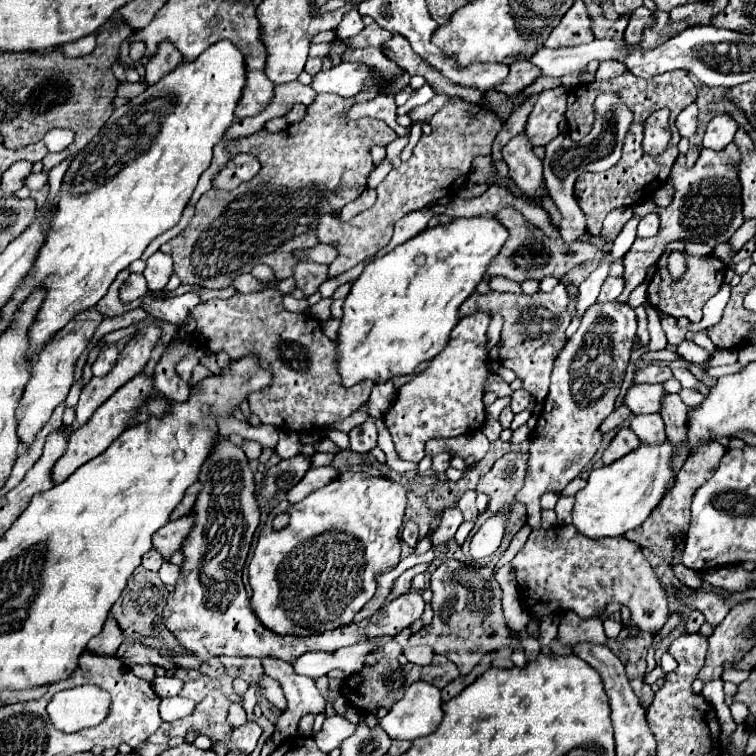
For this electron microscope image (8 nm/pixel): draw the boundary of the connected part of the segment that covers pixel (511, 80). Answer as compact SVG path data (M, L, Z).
M515 62L509 66L509 76L497 86L497 90L507 96L515 96L523 88L527 88L527 84L531 84L537 76L541 76L541 72L531 62Z

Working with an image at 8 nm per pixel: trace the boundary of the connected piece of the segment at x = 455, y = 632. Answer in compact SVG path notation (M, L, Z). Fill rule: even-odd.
M447 560L431 574L431 590L435 616L413 640L421 640L429 644L435 654L447 656L457 664L461 676L467 676L485 654L509 646L511 630L503 618L501 588L493 576L493 566L471 568L459 560Z

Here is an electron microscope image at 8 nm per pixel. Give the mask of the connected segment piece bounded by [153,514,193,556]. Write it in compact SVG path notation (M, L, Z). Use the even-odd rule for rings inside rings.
M191 514L179 518L179 520L167 522L163 528L159 528L159 532L155 532L153 548L161 556L171 556L175 550L179 550L179 544L183 544L183 540L187 538L187 532L191 530L191 524L193 524Z

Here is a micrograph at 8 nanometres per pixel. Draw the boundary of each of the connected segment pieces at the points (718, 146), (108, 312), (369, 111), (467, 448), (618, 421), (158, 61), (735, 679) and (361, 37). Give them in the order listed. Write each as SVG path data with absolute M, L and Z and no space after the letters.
M721 114L721 116L715 116L707 130L705 130L705 136L703 136L703 146L709 148L709 150L723 150L729 142L733 142L733 136L737 132L737 124L727 116L727 114Z
M123 270L123 272L117 276L115 284L111 284L107 296L95 306L99 314L113 318L113 316L121 316L121 314L125 314L125 312L129 312L129 310L133 310L133 308L137 308L141 305L145 296L141 296L141 298L138 298L134 302L129 302L129 304L123 304L123 302L119 300L119 288L121 288L121 284L127 280L127 276L129 276L129 270Z
M375 96L373 100L369 102L359 102L359 104L351 104L351 108L347 110L347 118L349 120L359 120L359 118L377 118L377 120L383 120L389 128L393 128L397 132L398 136L404 136L409 134L410 127L405 128L397 124L397 118L395 118L395 100L393 96Z
M473 432L473 434L451 438L451 440L431 440L431 442L427 442L427 452L439 454L443 450L453 451L455 456L463 456L463 458L475 456L479 460L487 454L489 440L487 440L487 436L483 436L483 432Z
M621 400L621 406L617 406L615 408L615 412L603 422L603 428L601 428L601 432L609 432L611 428L617 428L617 426L621 426L627 418L631 418L631 410L625 406L625 402Z
M161 44L159 52L149 60L145 66L145 82L147 86L157 84L163 76L173 72L183 62L183 56L177 48L171 48L171 44Z
M731 669L728 671L724 671L721 679L724 682L732 682L735 683L736 685L739 685L743 681L745 681L750 675L750 671L747 670L736 670L736 669Z
M369 24L357 36L353 36L349 42L353 48L365 48L365 46L381 48L381 44L387 42L391 36L393 36L391 32L383 32L377 24Z

